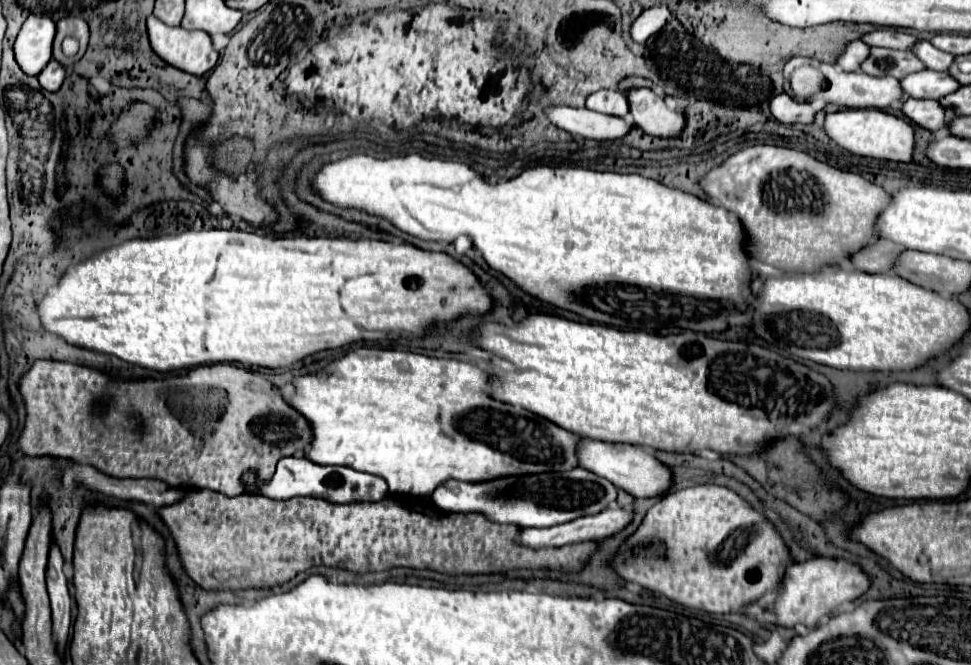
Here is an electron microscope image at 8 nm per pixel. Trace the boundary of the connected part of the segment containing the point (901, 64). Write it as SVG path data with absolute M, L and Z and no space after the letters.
M872 47L870 57L862 61L860 71L874 75L874 77L884 77L892 75L896 79L902 79L906 73L920 71L922 61L910 51L896 51L896 49L882 49L882 47Z

